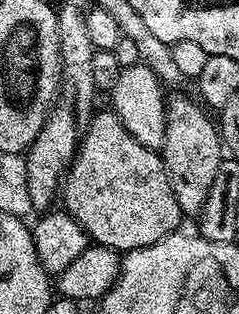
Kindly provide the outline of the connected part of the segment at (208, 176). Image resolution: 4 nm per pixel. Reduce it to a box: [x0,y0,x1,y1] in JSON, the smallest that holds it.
[162,96,222,218]

